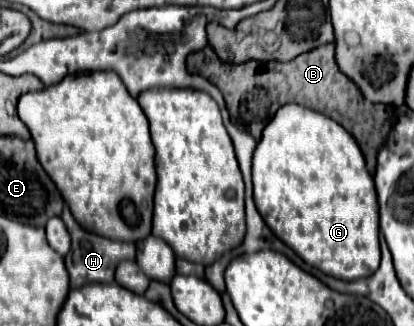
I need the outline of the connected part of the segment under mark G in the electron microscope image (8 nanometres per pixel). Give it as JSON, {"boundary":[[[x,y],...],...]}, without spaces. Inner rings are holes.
{"boundary":[[[282,106],[264,128],[262,140],[256,146],[252,182],[254,202],[260,216],[306,264],[340,280],[358,280],[374,274],[380,264],[378,200],[374,180],[366,170],[358,142],[338,122],[302,106]]]}

